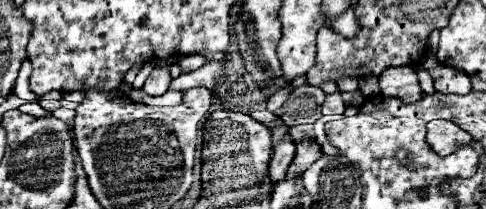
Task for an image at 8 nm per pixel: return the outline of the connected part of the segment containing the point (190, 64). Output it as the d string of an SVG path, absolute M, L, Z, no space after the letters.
M190 55L190 57L184 57L184 59L180 59L180 61L178 61L178 65L182 67L182 71L184 71L184 73L196 71L196 69L200 69L204 63L206 63L206 59L204 59L202 55Z

